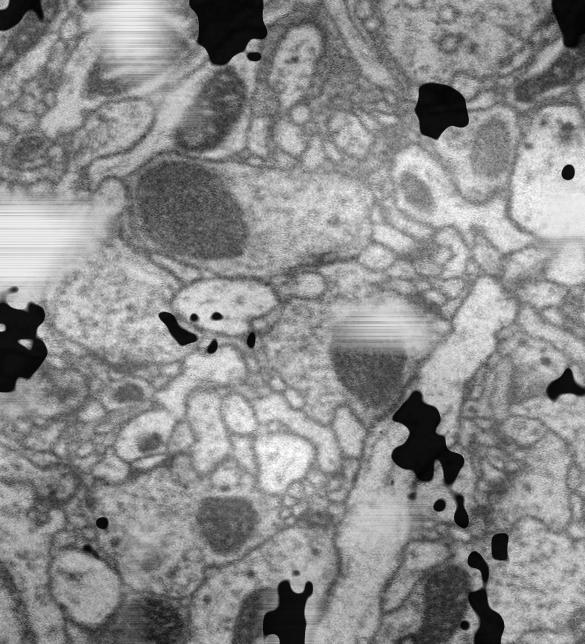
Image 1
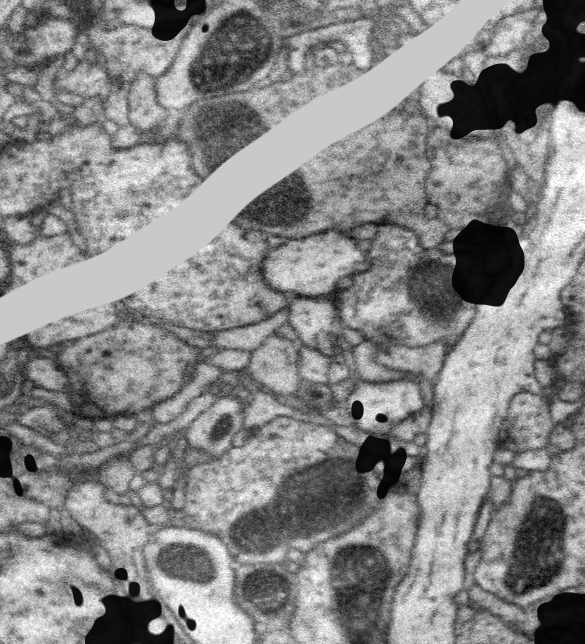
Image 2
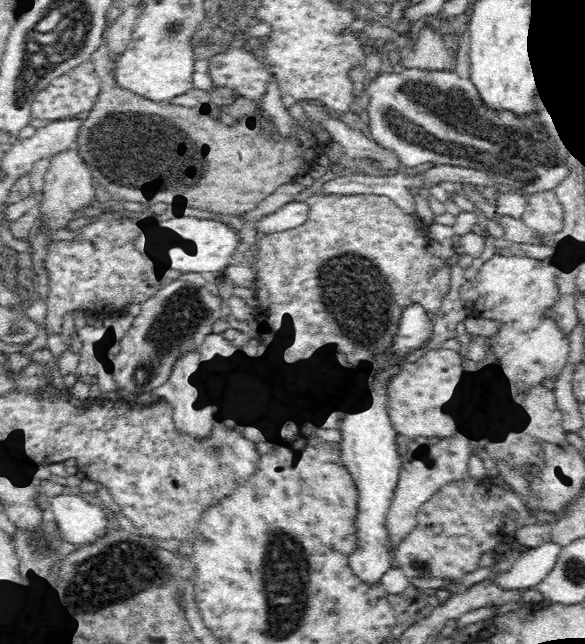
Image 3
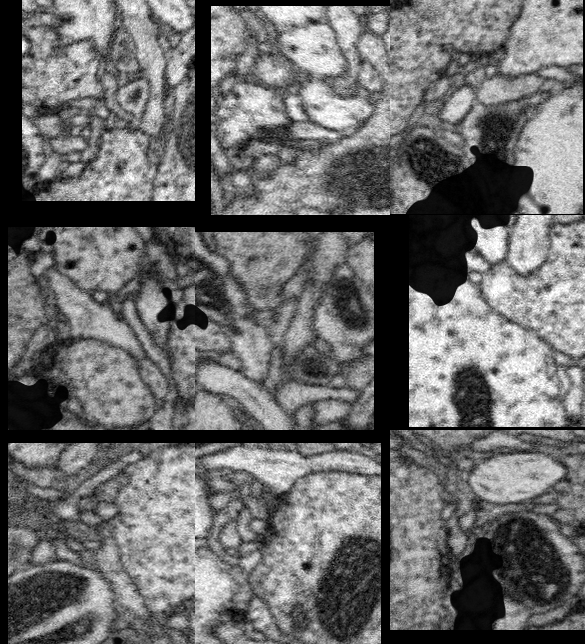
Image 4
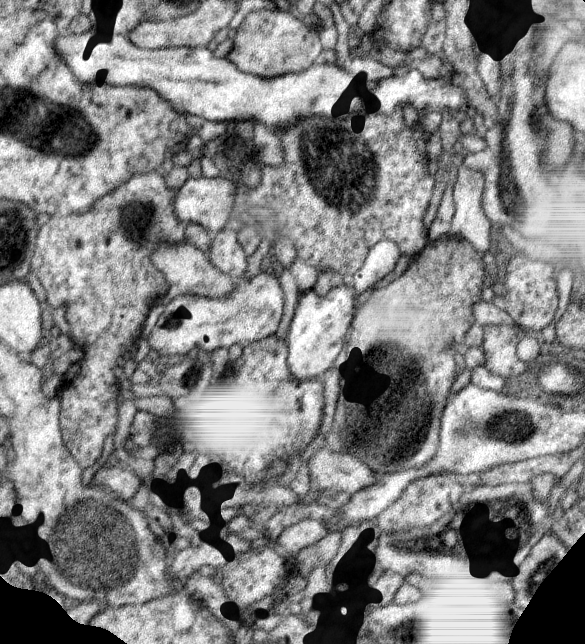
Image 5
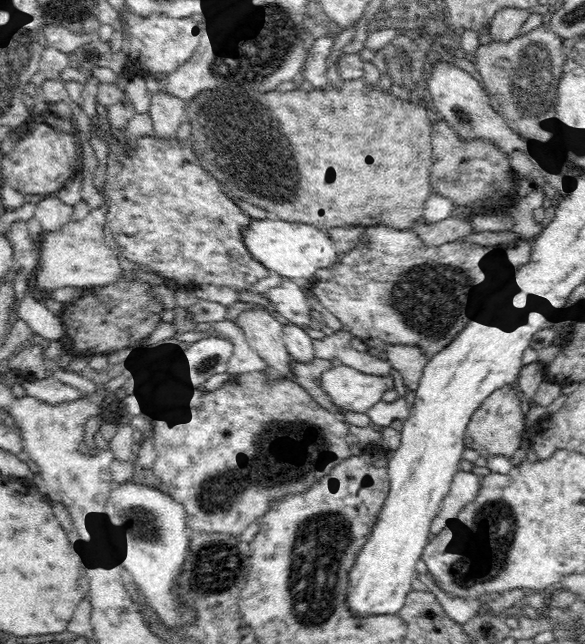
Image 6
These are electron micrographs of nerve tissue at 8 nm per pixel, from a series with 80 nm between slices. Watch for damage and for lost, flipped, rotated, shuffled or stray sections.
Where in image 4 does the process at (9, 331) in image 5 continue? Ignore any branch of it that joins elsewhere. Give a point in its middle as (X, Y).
(454, 109)

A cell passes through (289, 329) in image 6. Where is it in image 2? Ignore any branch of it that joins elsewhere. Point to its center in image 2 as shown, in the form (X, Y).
(313, 367)

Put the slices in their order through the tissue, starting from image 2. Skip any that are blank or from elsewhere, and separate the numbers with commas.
2, 6, 1, 5, 3, 4

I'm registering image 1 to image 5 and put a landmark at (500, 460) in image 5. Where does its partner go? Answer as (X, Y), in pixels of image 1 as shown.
(179, 78)

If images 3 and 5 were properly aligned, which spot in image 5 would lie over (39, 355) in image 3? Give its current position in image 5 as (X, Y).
(160, 448)

